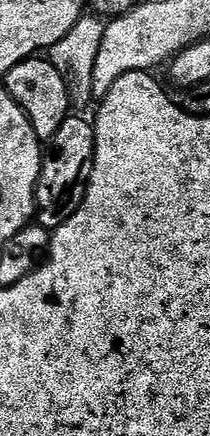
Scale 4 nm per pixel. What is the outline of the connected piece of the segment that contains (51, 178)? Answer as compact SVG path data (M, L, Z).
M68 115L67 120L61 122L61 130L57 130L55 137L49 141L35 187L34 219L48 230L60 228L73 218L83 201L87 180L91 177L91 164L95 161L95 125L90 119L82 120L75 115Z

